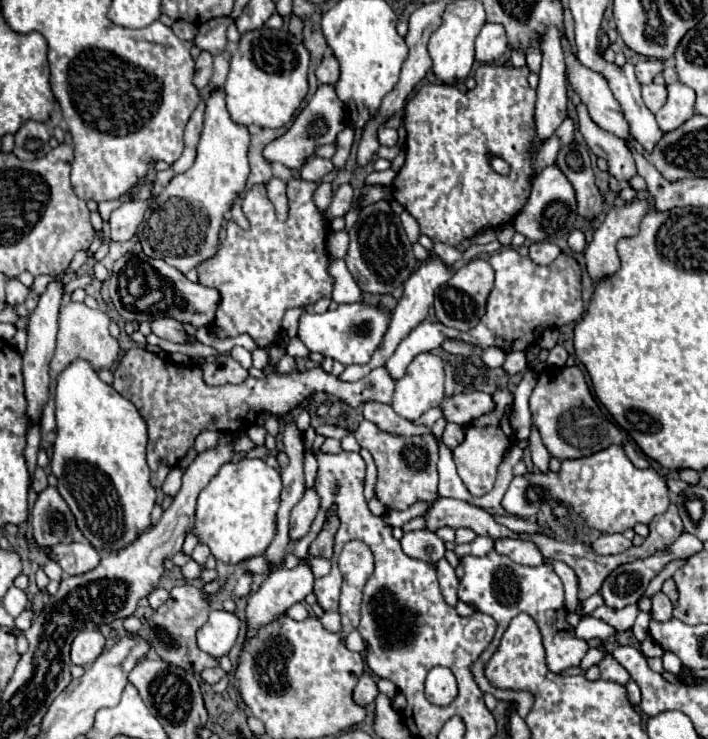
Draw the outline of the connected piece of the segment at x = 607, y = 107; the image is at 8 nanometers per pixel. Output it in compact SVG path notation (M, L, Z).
M562 40L566 52L568 66L568 82L580 94L582 102L588 106L588 114L596 126L618 136L628 138L628 122L624 122L624 114L620 110L620 102L616 102L606 78L590 68L584 68L576 56L572 56L568 40Z

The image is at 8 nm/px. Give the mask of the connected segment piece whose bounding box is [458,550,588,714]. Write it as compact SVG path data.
M496 550L488 552L486 556L464 556L460 562L464 566L464 578L460 580L458 598L462 602L466 602L468 606L472 606L474 610L494 616L494 620L498 622L498 630L496 630L492 644L482 652L480 660L472 666L474 680L482 692L490 692L498 700L516 700L518 702L518 714L528 714L528 710L532 708L532 694L528 694L526 690L500 690L500 688L492 686L488 682L488 678L484 678L484 666L486 666L488 658L492 658L492 654L496 652L496 646L500 646L500 638L502 638L504 630L508 628L510 620L522 612L532 616L540 628L542 644L546 650L548 670L552 670L554 674L560 674L562 670L580 664L580 660L588 652L588 644L584 640L574 638L572 628L568 630L562 580L558 578L558 574L554 572L554 568L550 564L542 564L536 568L520 566L520 564L514 564L508 556L498 554Z

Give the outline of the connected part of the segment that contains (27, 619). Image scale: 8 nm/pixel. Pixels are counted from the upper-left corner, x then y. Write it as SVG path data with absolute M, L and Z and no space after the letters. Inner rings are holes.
M26 608L18 618L14 618L14 632L16 630L28 630L30 626L32 626L32 618L34 618L34 614L32 614L32 608Z

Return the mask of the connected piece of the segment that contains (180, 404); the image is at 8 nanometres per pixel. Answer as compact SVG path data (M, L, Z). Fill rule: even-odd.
M130 348L118 368L114 370L114 390L128 398L142 418L148 424L148 454L150 456L150 470L152 470L152 486L160 488L168 472L184 458L184 454L194 446L194 440L204 430L218 430L218 432L242 432L248 426L255 425L262 410L272 412L276 416L288 414L294 404L298 406L310 394L326 392L336 396L350 408L356 408L364 402L382 402L392 404L392 390L394 380L382 368L372 370L368 376L360 378L358 382L344 382L334 374L326 374L320 366L304 372L294 374L268 374L266 380L248 378L246 382L232 386L208 386L200 372L198 364L178 366L168 358L160 358L158 354L148 352L146 348Z

